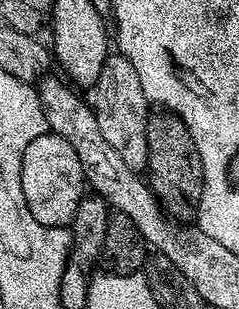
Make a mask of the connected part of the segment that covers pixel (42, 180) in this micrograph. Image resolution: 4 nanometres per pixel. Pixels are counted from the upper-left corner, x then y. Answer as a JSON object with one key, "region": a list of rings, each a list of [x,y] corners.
{"region":[[[47,132],[32,140],[24,150],[20,178],[28,212],[32,212],[40,224],[69,227],[73,223],[76,208],[84,197],[86,175],[82,173],[80,156],[76,156],[72,144],[68,144],[64,136]]]}

